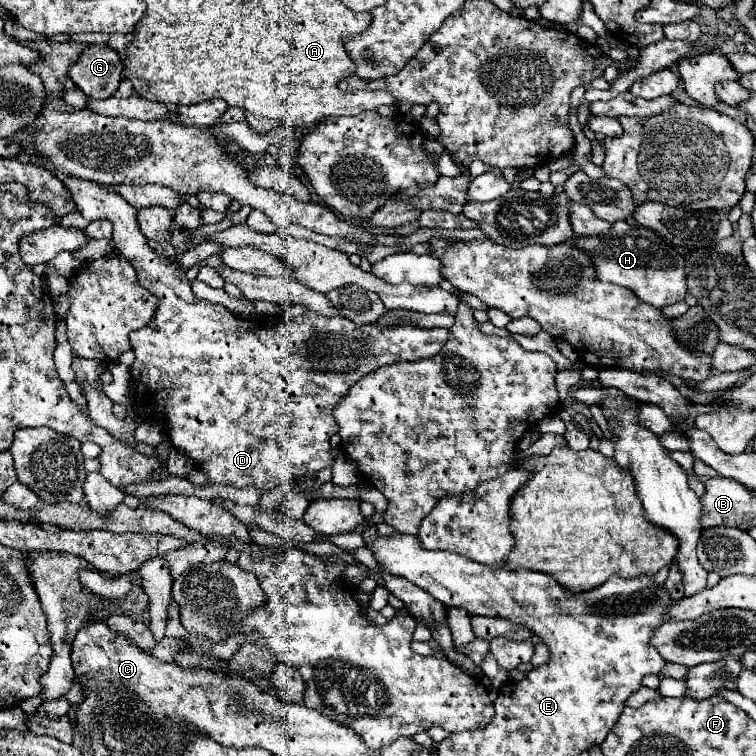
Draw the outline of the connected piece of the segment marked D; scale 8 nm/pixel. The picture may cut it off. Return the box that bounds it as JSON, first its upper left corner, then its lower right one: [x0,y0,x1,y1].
[41,161,447,511]

